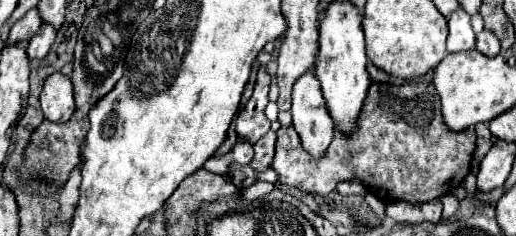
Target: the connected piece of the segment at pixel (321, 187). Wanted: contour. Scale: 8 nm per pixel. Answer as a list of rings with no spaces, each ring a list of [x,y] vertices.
[[[410,81],[410,83],[398,83],[398,85],[372,83],[368,89],[368,97],[364,101],[362,113],[358,117],[356,129],[348,135],[336,133],[334,141],[330,143],[328,151],[322,157],[310,157],[302,149],[302,141],[298,141],[298,133],[292,127],[288,129],[280,127],[272,167],[278,171],[280,183],[298,187],[312,195],[326,195],[334,191],[334,187],[340,181],[358,179],[364,183],[364,187],[370,193],[374,193],[378,199],[386,203],[394,199],[408,201],[408,203],[418,203],[418,201],[424,203],[424,201],[440,199],[462,185],[464,177],[470,173],[470,161],[472,161],[474,149],[476,149],[474,127],[456,133],[444,125],[440,115],[440,101],[432,83],[430,85],[422,81]]]

